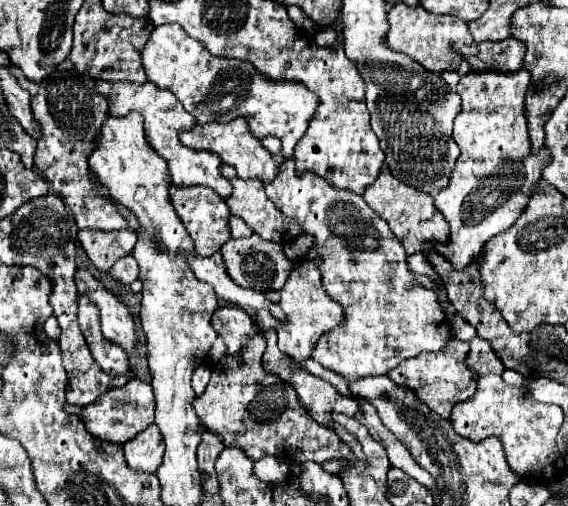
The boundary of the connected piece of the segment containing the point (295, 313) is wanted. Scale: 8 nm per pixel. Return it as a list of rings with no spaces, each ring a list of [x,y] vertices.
[[[303,259],[289,273],[289,279],[287,279],[285,287],[281,289],[281,301],[279,301],[279,307],[285,313],[285,323],[277,323],[277,319],[273,319],[273,315],[269,315],[269,311],[255,313],[255,321],[257,321],[259,329],[261,331],[275,329],[279,335],[279,349],[297,363],[309,361],[317,339],[343,323],[341,305],[337,301],[333,301],[327,295],[327,291],[323,289],[319,263],[321,263],[321,259]]]

